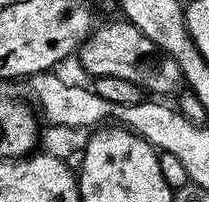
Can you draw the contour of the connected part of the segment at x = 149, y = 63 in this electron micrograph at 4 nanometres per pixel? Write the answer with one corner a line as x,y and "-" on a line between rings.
116,17
113,23
93,26
78,52
78,60
89,71
89,76
122,77
140,87
152,97
175,96
182,87
180,67
173,59
157,50
156,46
133,23

